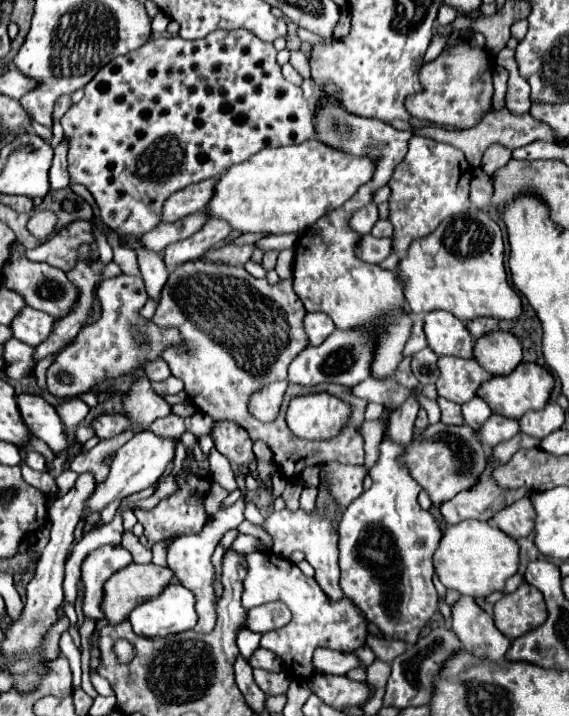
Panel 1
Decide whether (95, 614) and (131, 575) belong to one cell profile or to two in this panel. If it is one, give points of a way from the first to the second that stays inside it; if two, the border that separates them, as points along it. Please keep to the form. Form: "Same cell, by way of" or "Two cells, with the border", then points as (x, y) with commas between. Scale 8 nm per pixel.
Two cells, with the border (103, 619), (103, 612), (100, 606), (103, 600), (104, 584), (112, 574), (129, 566), (131, 561)

